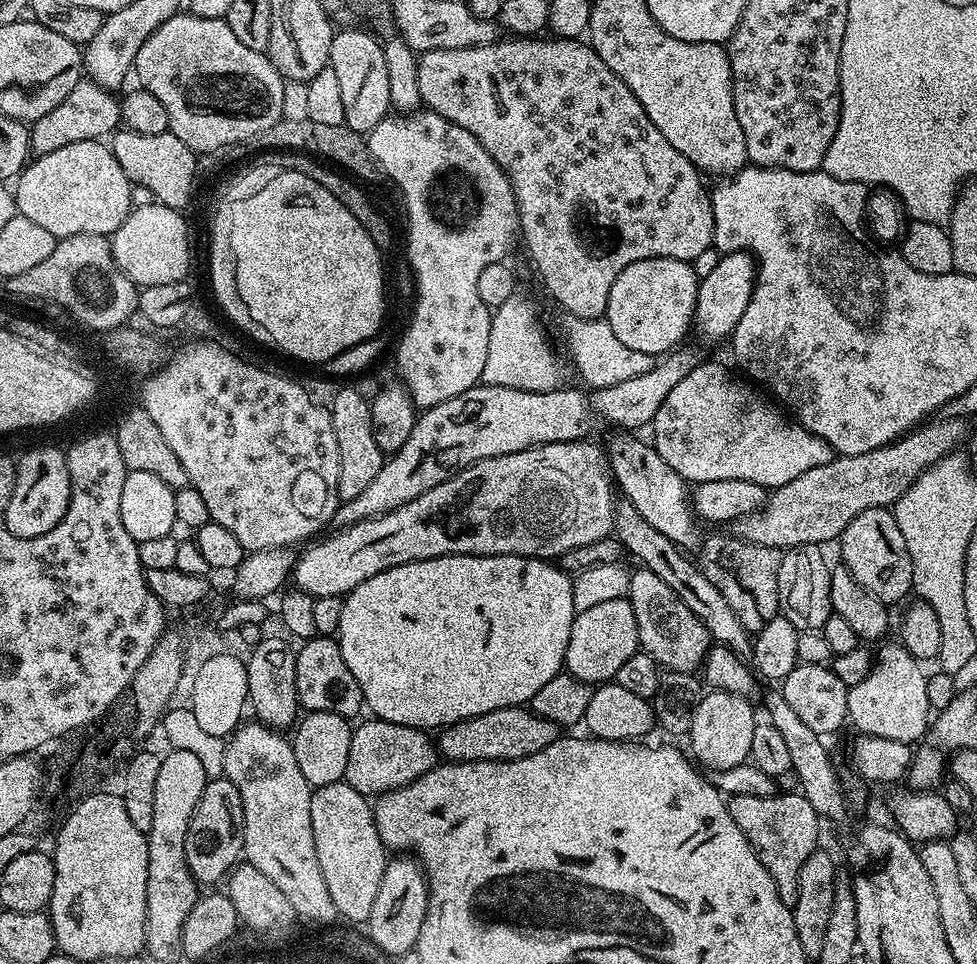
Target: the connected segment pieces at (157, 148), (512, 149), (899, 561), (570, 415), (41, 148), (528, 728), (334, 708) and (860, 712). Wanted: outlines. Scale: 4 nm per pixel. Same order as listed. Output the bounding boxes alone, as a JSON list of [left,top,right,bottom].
[[110,130,198,210],[416,38,716,320],[838,508,912,605],[335,350,694,526],[31,78,122,157],[438,706,561,764],[296,635,365,718],[848,644,930,745]]

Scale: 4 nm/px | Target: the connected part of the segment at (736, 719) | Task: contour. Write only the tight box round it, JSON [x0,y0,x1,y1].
[690,690,758,770]

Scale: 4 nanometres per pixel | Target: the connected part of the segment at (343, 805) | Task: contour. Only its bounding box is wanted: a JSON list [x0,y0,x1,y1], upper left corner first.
[310,782,386,922]

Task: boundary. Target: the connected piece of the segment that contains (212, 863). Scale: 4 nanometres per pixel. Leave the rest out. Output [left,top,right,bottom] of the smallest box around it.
[184,778,244,886]

